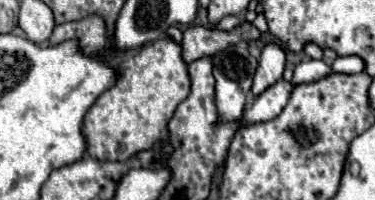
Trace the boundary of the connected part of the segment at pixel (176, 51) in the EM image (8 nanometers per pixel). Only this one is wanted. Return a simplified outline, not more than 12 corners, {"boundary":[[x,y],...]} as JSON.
{"boundary":[[180,44],[142,46],[86,112],[92,158],[152,150],[190,94]]}

